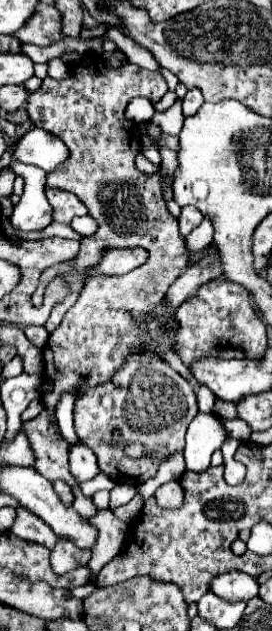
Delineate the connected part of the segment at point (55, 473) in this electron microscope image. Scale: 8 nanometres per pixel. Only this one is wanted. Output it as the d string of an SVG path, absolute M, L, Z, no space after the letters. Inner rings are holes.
M87 53L71 65L69 77L57 81L43 79L39 91L27 97L27 113L35 127L49 127L69 149L67 163L61 163L47 175L47 185L75 193L89 209L89 215L97 221L99 229L91 237L81 239L81 251L75 261L77 275L85 279L83 291L77 303L65 313L61 325L49 335L43 347L45 383L53 385L53 393L47 393L47 409L33 421L23 423L27 441L35 451L35 471L51 481L65 481L75 493L75 511L87 519L97 515L97 507L91 497L79 491L79 483L69 473L67 441L51 429L49 413L55 413L55 403L63 391L71 391L77 397L113 377L121 367L123 357L133 345L147 343L153 353L171 349L173 329L171 315L163 315L163 297L169 285L189 267L189 253L185 239L179 235L177 219L167 213L161 197L161 173L143 175L135 167L135 155L139 151L137 125L125 119L125 107L133 97L145 95L153 103L167 93L167 83L159 71L147 71L133 63L123 67L109 67L97 53ZM109 247L143 247L149 254L147 262L121 277L89 275Z

